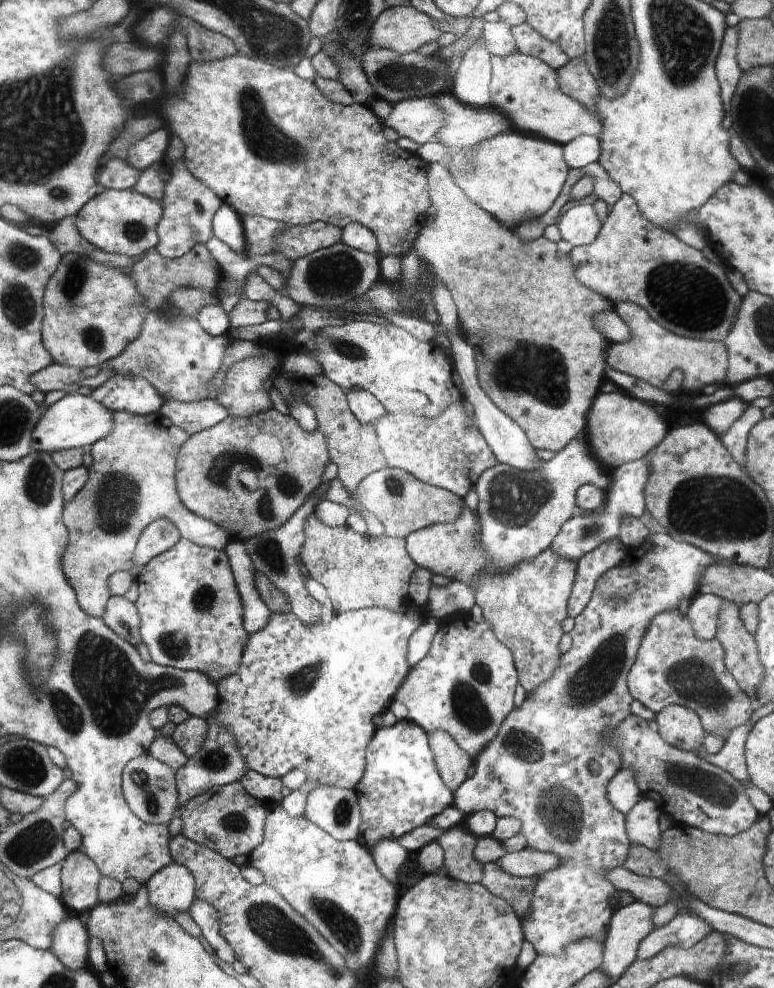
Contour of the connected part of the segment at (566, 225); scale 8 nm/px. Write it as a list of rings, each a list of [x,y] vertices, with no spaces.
[[[576,204],[557,220],[562,239],[572,246],[590,244],[599,236],[602,221],[591,204]]]

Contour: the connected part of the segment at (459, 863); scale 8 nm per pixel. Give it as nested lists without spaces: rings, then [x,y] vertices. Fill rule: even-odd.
[[[462,823],[445,830],[436,841],[442,847],[448,876],[465,883],[482,882],[486,864],[473,855],[478,841],[476,834],[468,831]]]

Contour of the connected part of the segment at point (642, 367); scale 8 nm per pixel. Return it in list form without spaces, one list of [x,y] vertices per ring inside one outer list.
[[[620,301],[615,309],[618,316],[621,316],[630,327],[633,339],[622,344],[612,343],[607,360],[610,368],[626,372],[656,388],[664,384],[664,380],[670,376],[672,370],[684,372],[682,388],[686,388],[686,392],[698,392],[702,390],[702,386],[708,384],[724,384],[723,380],[727,376],[727,368],[730,364],[730,360],[726,360],[727,346],[724,346],[724,341],[678,336],[652,320],[647,310],[635,302]]]

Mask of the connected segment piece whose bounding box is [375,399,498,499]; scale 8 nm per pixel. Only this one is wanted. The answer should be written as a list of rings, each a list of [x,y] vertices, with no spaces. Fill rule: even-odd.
[[[457,401],[456,405],[451,405],[435,419],[408,411],[386,413],[375,431],[387,466],[407,471],[423,483],[444,487],[461,499],[466,496],[469,487],[474,486],[479,476],[498,462],[486,439],[474,428],[473,418],[467,420],[464,414],[466,401]]]

